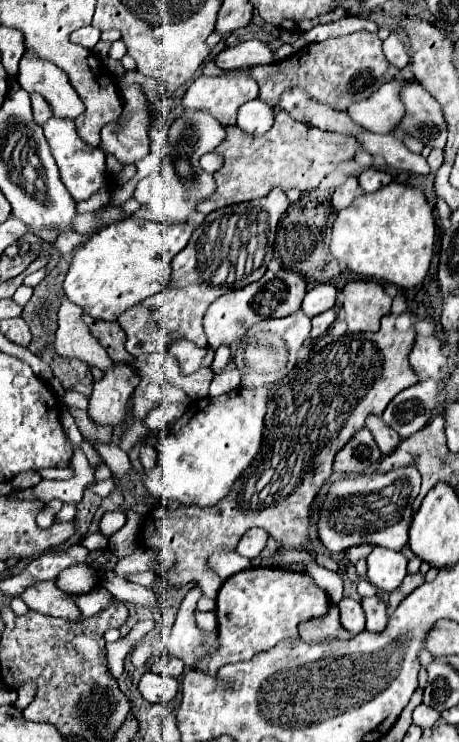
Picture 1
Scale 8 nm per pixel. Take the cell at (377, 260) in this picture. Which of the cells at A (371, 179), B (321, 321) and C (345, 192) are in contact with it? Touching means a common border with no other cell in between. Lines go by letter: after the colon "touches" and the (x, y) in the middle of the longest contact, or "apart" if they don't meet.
A: touches (382, 186)
B: apart
C: touches (348, 206)

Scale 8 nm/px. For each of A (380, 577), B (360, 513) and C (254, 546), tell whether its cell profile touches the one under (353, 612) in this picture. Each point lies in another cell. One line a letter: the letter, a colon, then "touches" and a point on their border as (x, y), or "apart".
A: apart
B: apart
C: apart

